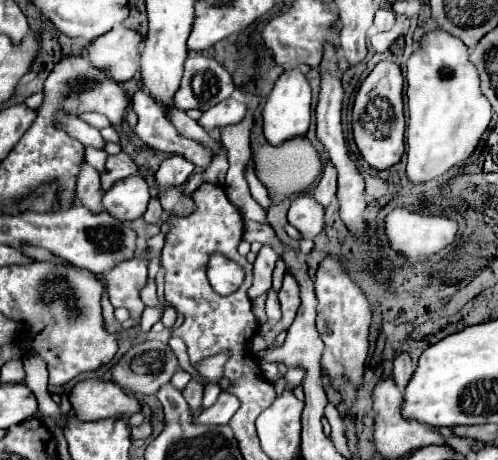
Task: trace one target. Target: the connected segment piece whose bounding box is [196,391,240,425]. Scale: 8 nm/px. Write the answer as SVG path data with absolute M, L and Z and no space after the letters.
M222 391L220 397L218 397L218 401L216 401L212 407L204 409L204 411L196 417L196 423L226 425L226 423L232 419L232 415L238 411L238 407L240 407L238 397L234 397L234 395L226 393L226 391Z

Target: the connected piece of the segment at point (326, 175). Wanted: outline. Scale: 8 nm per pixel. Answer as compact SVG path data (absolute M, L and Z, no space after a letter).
M324 157L324 167L322 167L322 175L320 175L320 181L318 181L318 185L316 185L316 189L314 189L314 199L320 203L320 205L324 205L324 207L328 207L330 205L330 201L332 201L332 197L336 195L336 171L334 171L334 165L330 163L330 159L328 157Z

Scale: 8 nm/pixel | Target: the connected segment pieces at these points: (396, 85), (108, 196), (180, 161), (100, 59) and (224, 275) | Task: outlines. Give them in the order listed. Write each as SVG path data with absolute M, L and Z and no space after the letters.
M392 61L378 63L362 81L352 107L354 143L364 163L376 171L390 169L404 153L404 101L402 101L402 71Z
M134 175L116 181L110 191L104 193L104 209L120 221L134 221L144 215L150 201L150 185L144 177Z
M170 155L168 159L162 161L158 173L156 173L156 183L160 187L168 185L182 185L194 171L194 165L184 159L182 155Z
M118 25L106 35L94 39L84 49L84 55L86 59L90 59L92 67L106 71L108 79L122 83L138 75L140 43L142 37L136 31Z
M222 253L210 255L208 281L218 295L234 293L242 285L242 279L244 279L244 271L242 267L238 267L238 263L226 259Z

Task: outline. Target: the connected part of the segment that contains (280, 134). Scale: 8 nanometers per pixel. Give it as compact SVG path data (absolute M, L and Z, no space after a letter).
M286 71L278 77L266 105L264 105L264 137L268 143L282 145L286 139L304 137L310 127L310 85L306 77L298 71Z

